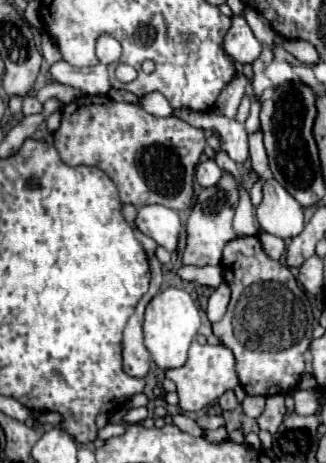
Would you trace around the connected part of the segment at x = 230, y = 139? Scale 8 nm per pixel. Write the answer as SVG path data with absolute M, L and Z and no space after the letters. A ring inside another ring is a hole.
M188 108L174 110L174 116L192 126L198 126L204 130L214 130L222 142L222 150L234 162L242 164L248 160L248 134L244 130L244 124L240 124L232 118L226 118L222 114L216 114L216 112L194 112Z

